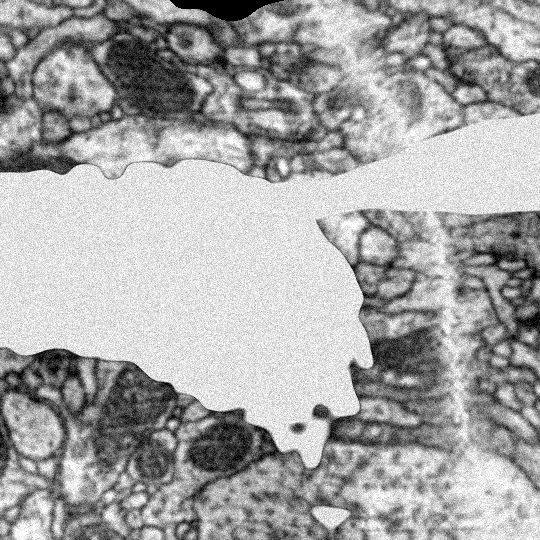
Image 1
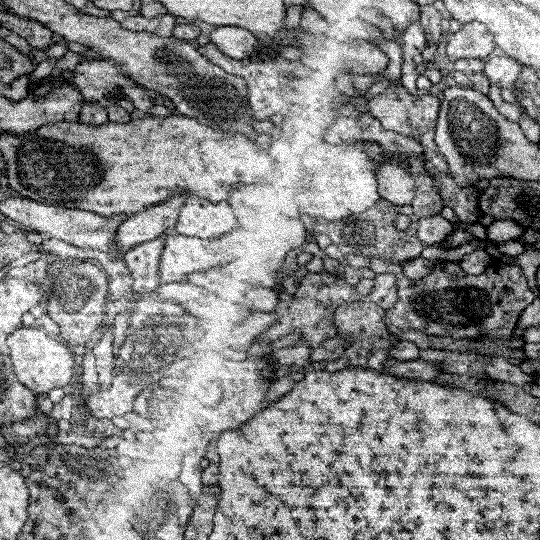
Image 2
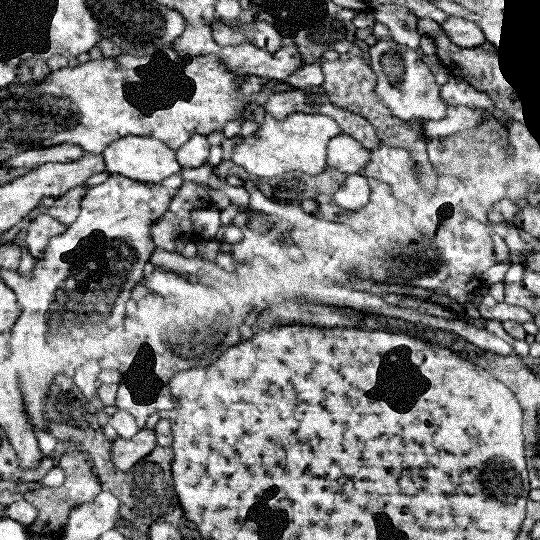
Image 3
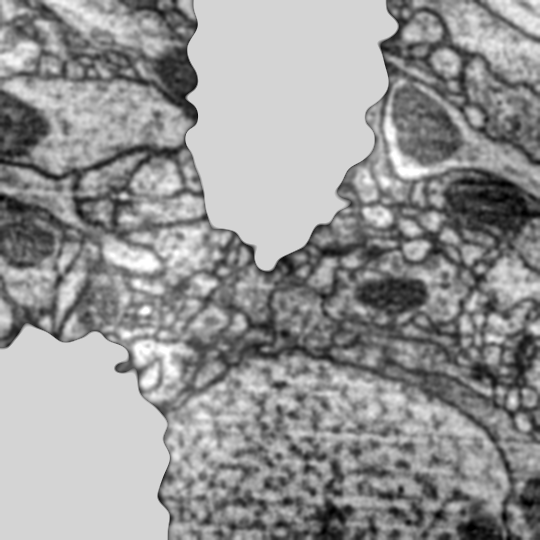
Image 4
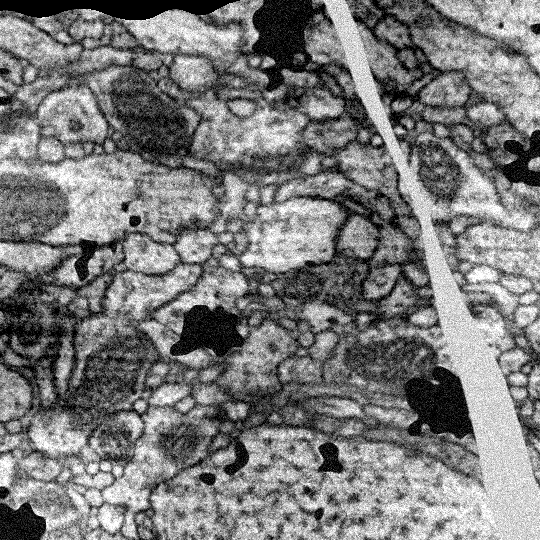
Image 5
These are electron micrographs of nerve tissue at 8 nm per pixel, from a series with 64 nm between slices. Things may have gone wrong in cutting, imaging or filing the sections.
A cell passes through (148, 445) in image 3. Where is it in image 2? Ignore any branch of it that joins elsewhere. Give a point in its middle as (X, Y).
(160, 509)

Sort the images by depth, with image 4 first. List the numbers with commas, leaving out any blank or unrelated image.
4, 2, 5, 1, 3

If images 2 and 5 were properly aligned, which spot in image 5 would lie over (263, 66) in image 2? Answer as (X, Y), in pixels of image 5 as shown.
(218, 102)

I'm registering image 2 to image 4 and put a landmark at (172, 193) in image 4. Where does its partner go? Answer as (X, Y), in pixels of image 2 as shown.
(223, 230)

